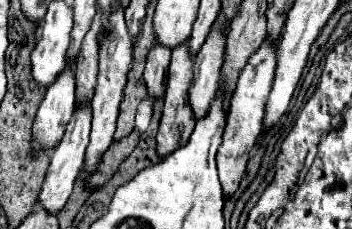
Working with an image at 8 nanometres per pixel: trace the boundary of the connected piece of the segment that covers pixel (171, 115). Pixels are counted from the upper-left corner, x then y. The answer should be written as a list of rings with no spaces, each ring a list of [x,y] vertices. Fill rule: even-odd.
[[[180,45],[176,47],[176,51],[172,51],[172,63],[170,63],[170,75],[168,75],[168,85],[166,85],[166,97],[164,97],[164,111],[162,111],[162,119],[160,119],[160,129],[156,135],[156,153],[158,157],[166,157],[170,155],[174,149],[178,149],[180,145],[188,143],[190,133],[194,131],[194,117],[192,117],[192,109],[188,103],[188,87],[192,83],[192,65],[194,59],[188,53],[188,45]]]

